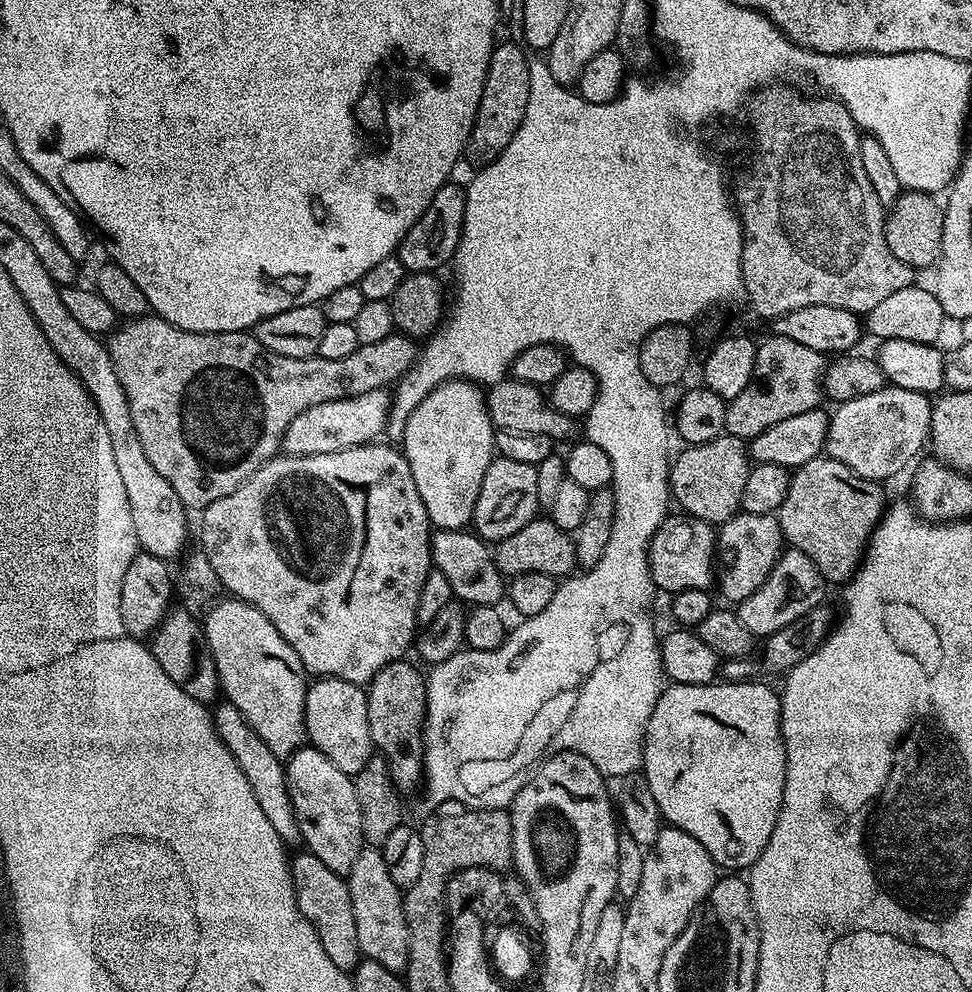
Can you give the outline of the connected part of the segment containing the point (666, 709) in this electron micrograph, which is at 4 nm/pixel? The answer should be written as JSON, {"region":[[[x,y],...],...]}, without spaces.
{"region":[[[713,682],[711,684],[673,684],[669,683],[661,691],[658,702],[654,706],[654,714],[650,714],[648,729],[644,735],[644,763],[642,771],[650,786],[650,794],[654,794],[654,802],[658,802],[661,817],[671,827],[690,834],[690,838],[698,838],[702,846],[706,846],[706,854],[714,863],[724,870],[747,870],[762,854],[766,842],[770,842],[770,834],[774,834],[774,822],[778,822],[778,814],[782,806],[782,794],[786,786],[786,750],[784,735],[780,729],[780,697],[767,683],[753,682]]]}

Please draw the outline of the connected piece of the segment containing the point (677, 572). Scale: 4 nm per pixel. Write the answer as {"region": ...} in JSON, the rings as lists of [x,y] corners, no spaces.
{"region":[[[687,514],[669,515],[654,534],[648,547],[648,565],[653,585],[667,594],[699,588],[711,589],[714,584],[716,532],[713,525]]]}

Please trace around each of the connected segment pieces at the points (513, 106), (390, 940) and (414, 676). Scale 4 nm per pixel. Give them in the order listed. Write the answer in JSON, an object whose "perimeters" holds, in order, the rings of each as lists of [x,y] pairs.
{"perimeters":[[[[497,43],[492,49],[492,57],[488,63],[488,77],[484,83],[482,98],[478,102],[472,133],[468,135],[466,160],[476,164],[475,166],[494,162],[494,158],[498,158],[498,154],[502,154],[502,150],[510,146],[518,126],[522,126],[522,118],[526,114],[528,101],[530,60],[529,57],[524,57],[525,49],[519,43],[517,44]]],[[[364,846],[354,861],[352,872],[346,877],[354,906],[354,921],[361,953],[367,959],[386,966],[386,970],[400,974],[407,966],[408,926],[403,913],[402,889],[390,878],[383,851],[376,846]]],[[[401,658],[382,666],[378,674],[367,685],[369,730],[373,749],[388,762],[388,773],[392,776],[394,786],[401,790],[419,789],[424,774],[424,725],[428,714],[428,685],[425,673],[419,672],[408,658]]]]}

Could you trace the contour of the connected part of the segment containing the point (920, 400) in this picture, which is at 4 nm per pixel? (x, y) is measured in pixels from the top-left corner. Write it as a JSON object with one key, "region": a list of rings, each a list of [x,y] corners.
{"region":[[[891,386],[854,397],[831,413],[824,452],[831,460],[842,462],[842,466],[850,466],[862,478],[885,482],[898,475],[908,463],[911,465],[921,455],[919,452],[925,450],[932,407],[933,401],[925,393]]]}

